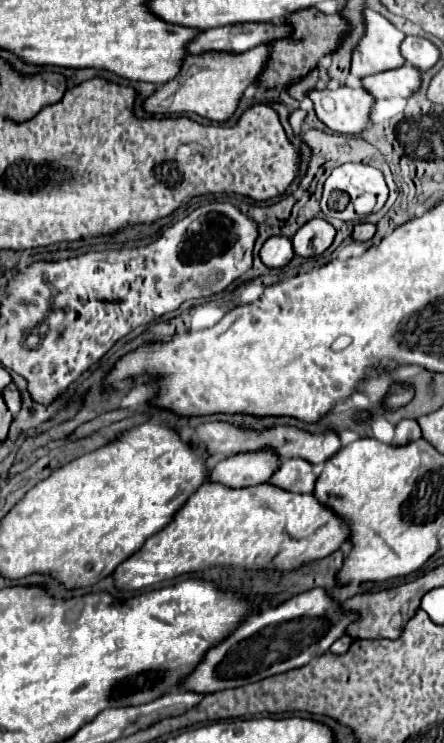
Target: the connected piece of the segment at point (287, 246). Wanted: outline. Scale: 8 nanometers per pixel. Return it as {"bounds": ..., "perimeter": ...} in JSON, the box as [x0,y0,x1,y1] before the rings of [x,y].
{"bounds":[260,236,292,268],"perimeter":[[[270,236],[260,248],[260,258],[268,268],[282,268],[292,260],[292,242],[286,236]]]}

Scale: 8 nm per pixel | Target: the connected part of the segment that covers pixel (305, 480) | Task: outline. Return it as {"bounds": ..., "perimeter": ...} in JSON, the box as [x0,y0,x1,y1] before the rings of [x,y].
{"bounds":[270,458,316,492],"perimeter":[[[286,458],[270,482],[294,492],[312,492],[316,478],[314,464],[304,458]]]}

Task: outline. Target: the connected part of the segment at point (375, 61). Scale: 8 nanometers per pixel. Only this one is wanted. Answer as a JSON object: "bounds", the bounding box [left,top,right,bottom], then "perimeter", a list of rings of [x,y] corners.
{"bounds":[350,8,406,80],"perimeter":[[[366,8],[366,34],[352,54],[350,74],[358,80],[374,76],[386,70],[396,70],[404,66],[404,56],[400,54],[400,42],[406,38],[396,26],[392,26],[384,16]]]}

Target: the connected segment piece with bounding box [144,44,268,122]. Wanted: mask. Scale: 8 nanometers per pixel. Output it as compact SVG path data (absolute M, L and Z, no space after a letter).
M260 44L244 54L192 54L184 60L180 74L174 80L166 82L148 100L144 100L144 108L150 114L194 112L216 122L226 122L234 116L244 90L248 86L256 86L256 78L260 78L264 62L268 62L268 44Z

